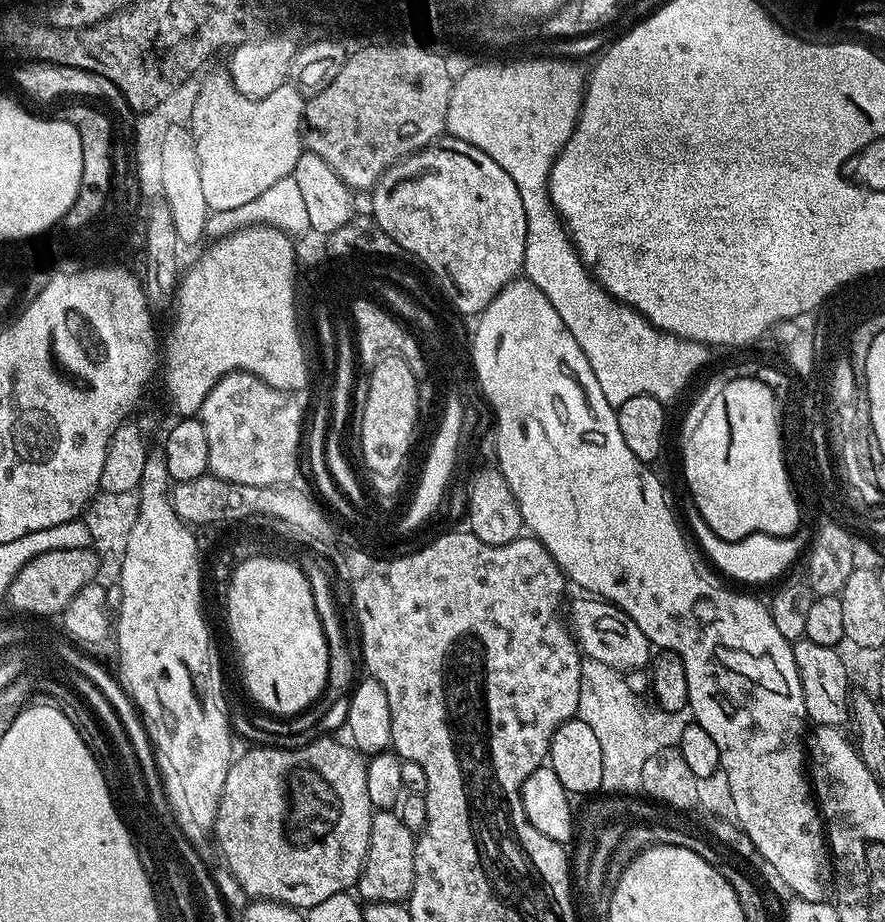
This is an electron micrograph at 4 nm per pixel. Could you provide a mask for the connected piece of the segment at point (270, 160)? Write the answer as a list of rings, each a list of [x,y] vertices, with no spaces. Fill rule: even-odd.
[[[213,74],[201,82],[200,93],[192,104],[192,122],[189,122],[188,129],[195,142],[202,194],[205,195],[209,211],[224,211],[243,206],[263,194],[277,180],[293,175],[296,162],[304,151],[304,136],[303,133],[301,136],[300,128],[302,132],[306,100],[295,86],[289,87],[287,92],[288,108],[280,94],[261,100],[246,98],[232,85],[231,77],[223,79],[219,74]]]

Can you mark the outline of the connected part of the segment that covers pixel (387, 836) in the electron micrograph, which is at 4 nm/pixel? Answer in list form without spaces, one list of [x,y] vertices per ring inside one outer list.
[[[380,810],[373,815],[370,826],[370,846],[364,859],[364,869],[360,871],[358,889],[368,902],[407,901],[414,880],[414,834],[401,822],[392,810]]]

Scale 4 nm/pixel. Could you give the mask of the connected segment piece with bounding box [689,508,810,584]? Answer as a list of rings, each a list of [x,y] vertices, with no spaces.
[[[692,508],[692,516],[696,516],[696,524],[689,528],[692,536],[698,540],[701,548],[706,552],[707,556],[728,576],[740,581],[754,584],[756,582],[766,582],[778,577],[780,574],[785,575],[788,569],[797,558],[798,554],[807,547],[810,540],[809,531],[800,528],[793,532],[789,537],[766,535],[764,532],[756,532],[754,535],[744,536],[740,539],[740,548],[728,548],[728,544],[724,544],[719,533],[711,530],[709,524],[702,518],[701,509]]]

